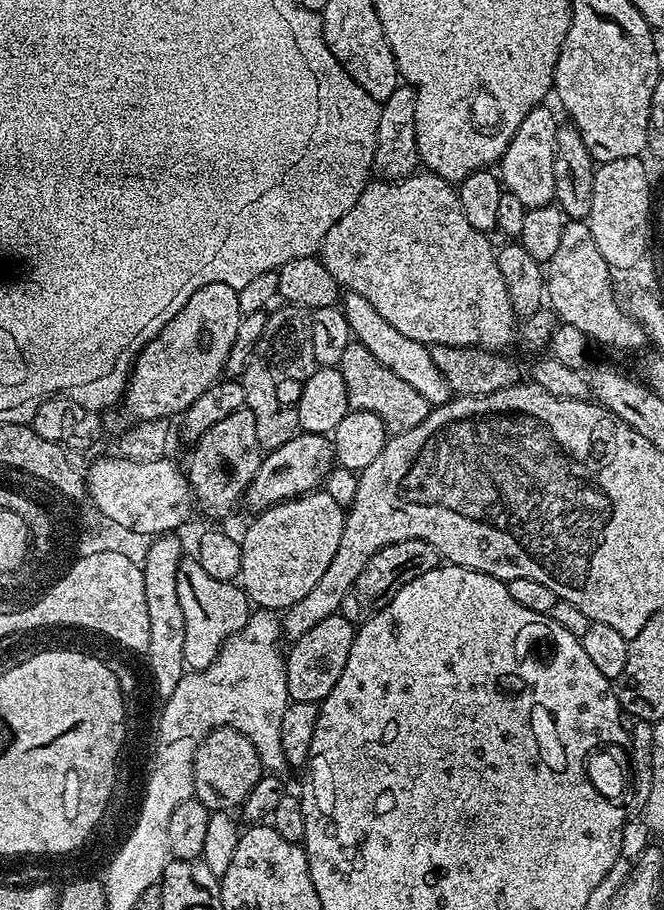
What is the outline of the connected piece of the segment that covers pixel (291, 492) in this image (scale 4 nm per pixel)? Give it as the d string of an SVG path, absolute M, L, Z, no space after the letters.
M315 432L298 434L290 442L271 449L261 459L258 474L248 488L246 504L253 508L253 513L259 514L265 508L272 508L284 500L292 500L296 496L304 496L313 491L328 476L328 471L334 468L334 449L327 435Z

